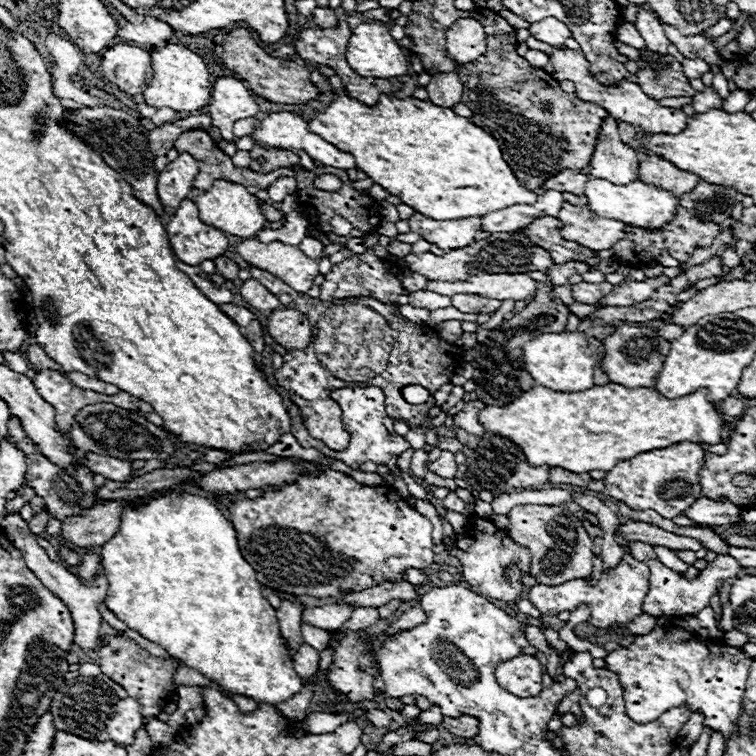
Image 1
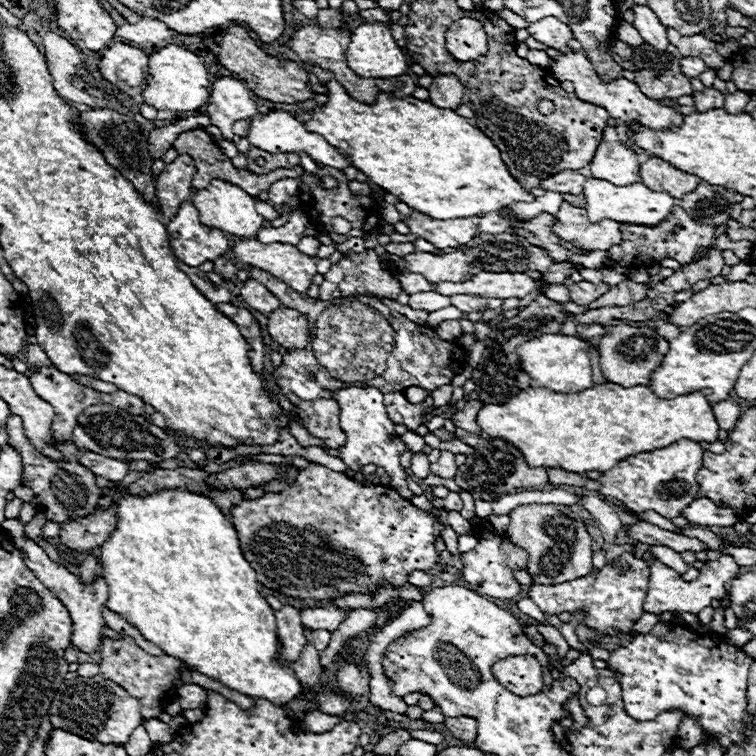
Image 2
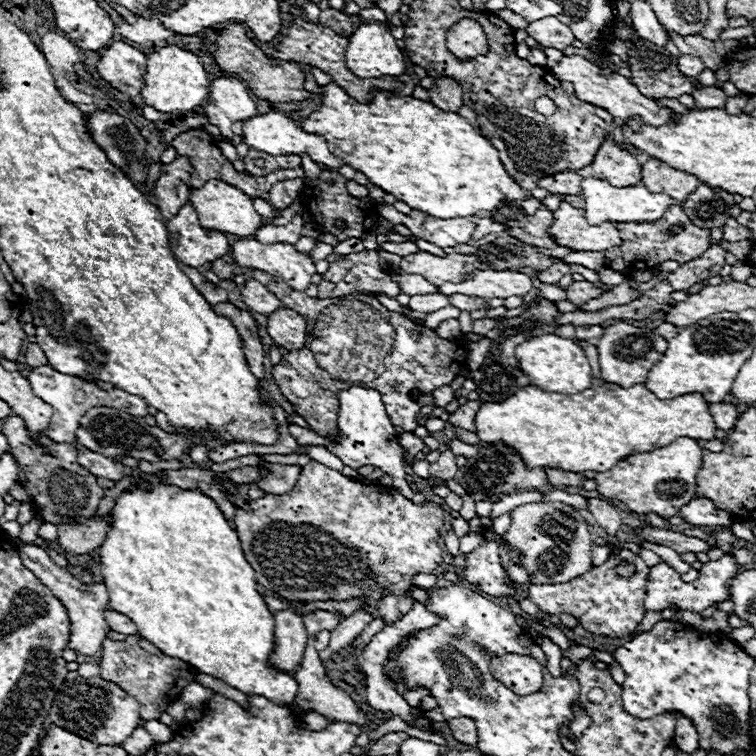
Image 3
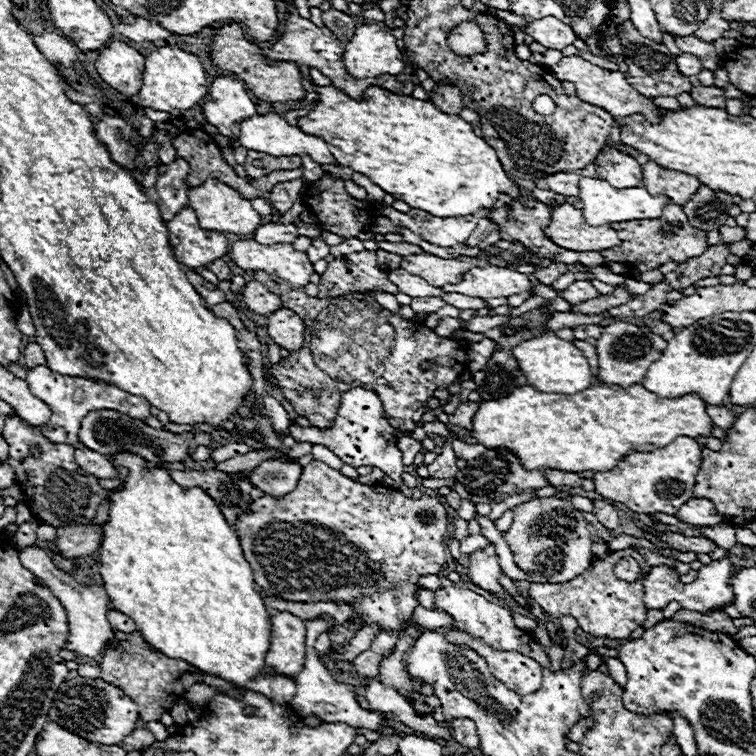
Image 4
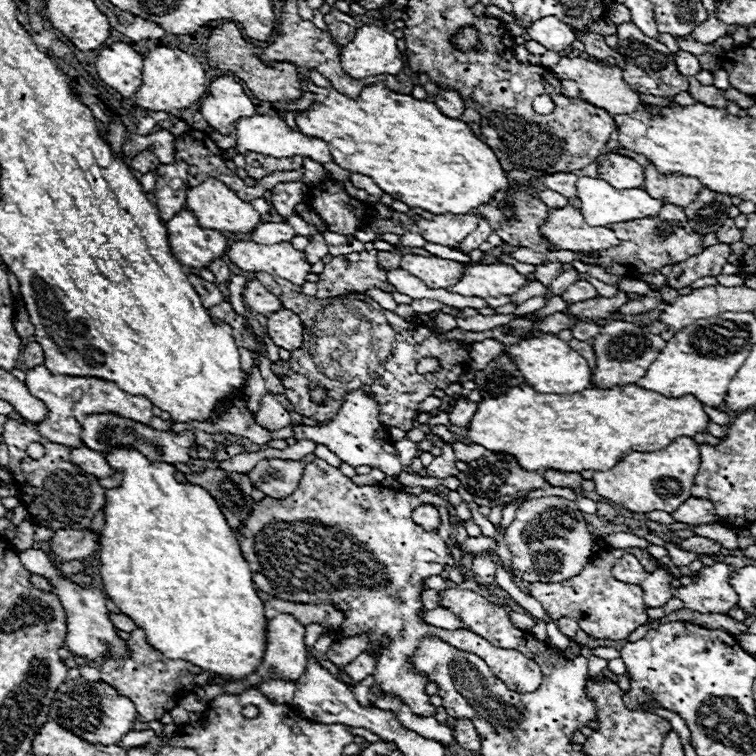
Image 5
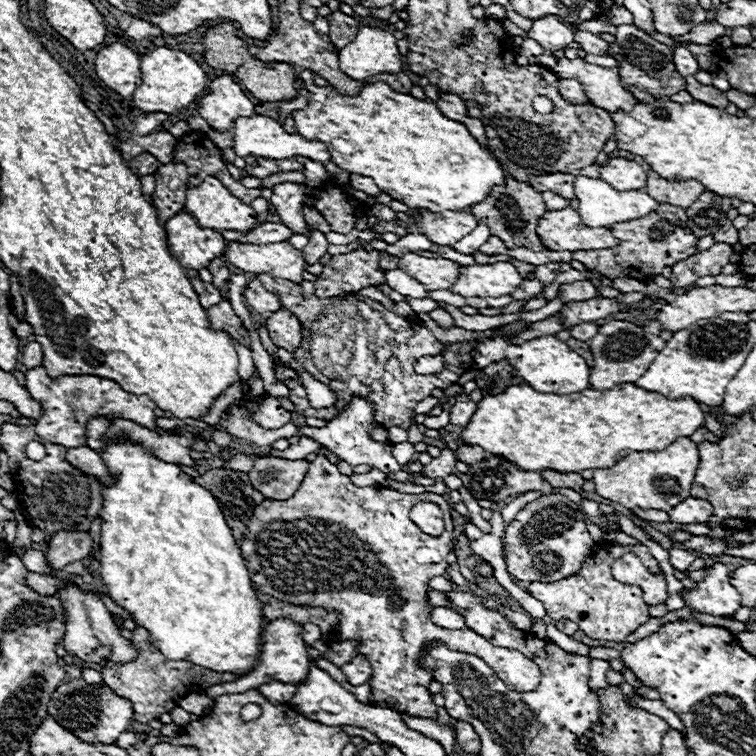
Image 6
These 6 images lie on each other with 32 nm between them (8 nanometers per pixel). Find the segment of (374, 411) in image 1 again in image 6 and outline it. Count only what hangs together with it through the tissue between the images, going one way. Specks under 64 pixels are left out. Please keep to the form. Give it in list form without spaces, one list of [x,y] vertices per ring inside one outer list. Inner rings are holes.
[[[352,398],[350,406],[334,420],[330,420],[330,424],[326,428],[298,428],[300,434],[298,436],[308,436],[308,438],[314,438],[316,442],[324,444],[328,450],[332,450],[340,460],[348,462],[350,466],[360,466],[360,464],[368,464],[372,468],[378,468],[386,474],[390,472],[396,472],[400,470],[402,466],[396,462],[396,458],[392,456],[392,446],[390,444],[380,444],[380,442],[374,442],[370,440],[368,436],[368,430],[374,426],[372,422],[372,408],[370,404],[366,404],[362,398]]]

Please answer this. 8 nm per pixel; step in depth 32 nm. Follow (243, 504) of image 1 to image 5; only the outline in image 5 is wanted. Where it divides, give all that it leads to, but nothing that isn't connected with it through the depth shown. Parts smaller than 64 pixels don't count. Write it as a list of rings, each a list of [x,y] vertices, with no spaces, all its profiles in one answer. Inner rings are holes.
[[[316,458],[306,466],[302,482],[290,498],[284,500],[264,498],[252,506],[252,514],[242,528],[240,548],[244,560],[250,566],[252,582],[256,584],[258,590],[274,598],[282,598],[296,604],[330,604],[342,610],[346,614],[340,626],[342,632],[346,634],[344,638],[352,638],[364,632],[370,640],[364,652],[374,654],[376,658],[374,684],[382,692],[386,694],[390,692],[396,698],[400,698],[416,716],[434,716],[436,708],[430,704],[430,696],[424,690],[428,678],[422,674],[414,674],[412,670],[412,656],[416,654],[420,640],[426,636],[438,636],[440,640],[458,650],[478,654],[490,666],[490,670],[514,692],[520,694],[534,692],[542,682],[540,666],[534,660],[520,654],[518,650],[494,648],[482,636],[470,630],[442,630],[426,624],[420,618],[420,610],[426,610],[422,606],[422,592],[426,590],[424,580],[442,574],[444,568],[448,566],[446,556],[450,550],[450,540],[452,540],[452,524],[448,514],[448,502],[442,496],[428,492],[414,496],[384,486],[356,486],[338,468],[330,466],[322,458]],[[418,504],[434,504],[440,508],[442,526],[436,534],[424,532],[412,520],[410,514]],[[380,638],[390,638],[388,646],[380,646]]]

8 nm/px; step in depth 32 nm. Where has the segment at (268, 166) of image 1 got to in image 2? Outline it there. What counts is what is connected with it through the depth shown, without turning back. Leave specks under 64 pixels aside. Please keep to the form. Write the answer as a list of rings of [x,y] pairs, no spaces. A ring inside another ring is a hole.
[[[248,150],[248,170],[252,174],[268,174],[276,168],[294,168],[300,164],[298,154],[266,154],[262,150]]]

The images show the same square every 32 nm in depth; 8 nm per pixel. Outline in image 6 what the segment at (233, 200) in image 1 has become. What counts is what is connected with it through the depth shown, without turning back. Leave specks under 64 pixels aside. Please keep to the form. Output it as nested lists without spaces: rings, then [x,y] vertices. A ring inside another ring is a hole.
[[[212,176],[186,190],[184,210],[194,216],[198,226],[212,230],[252,230],[258,222],[258,214]]]

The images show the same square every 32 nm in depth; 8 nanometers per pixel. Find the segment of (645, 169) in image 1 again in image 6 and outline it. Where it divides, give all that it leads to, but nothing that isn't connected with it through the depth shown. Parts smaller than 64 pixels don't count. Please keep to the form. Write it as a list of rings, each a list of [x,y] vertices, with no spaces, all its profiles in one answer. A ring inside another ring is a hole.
[[[648,170],[648,180],[646,180],[646,194],[650,194],[658,202],[666,202],[672,206],[680,208],[690,208],[698,196],[704,192],[704,186],[694,180],[686,182],[670,182],[660,178],[654,170]]]

